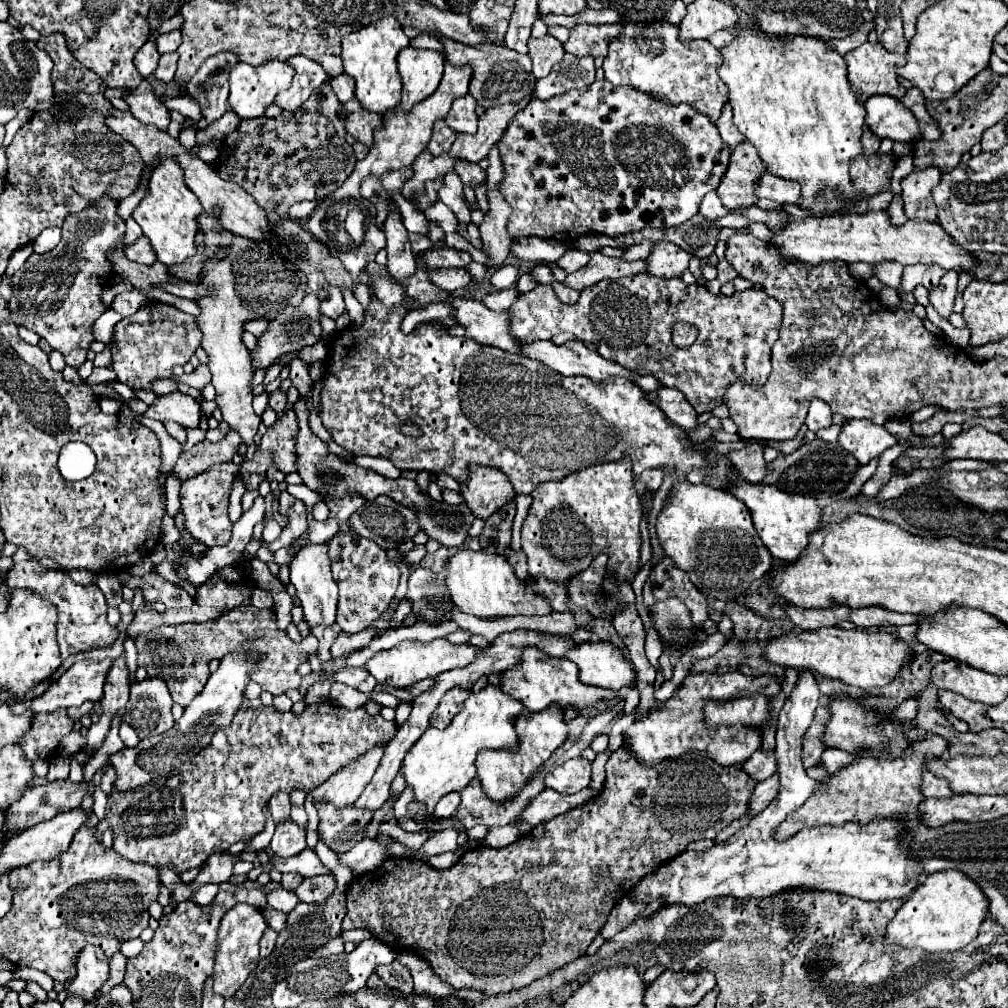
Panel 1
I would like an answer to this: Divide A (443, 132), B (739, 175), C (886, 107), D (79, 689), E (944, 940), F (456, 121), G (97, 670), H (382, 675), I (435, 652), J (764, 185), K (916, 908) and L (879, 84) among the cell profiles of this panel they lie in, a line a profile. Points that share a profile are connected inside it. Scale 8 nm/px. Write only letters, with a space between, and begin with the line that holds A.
A
B
C
D G
E K
F
H I
J
L

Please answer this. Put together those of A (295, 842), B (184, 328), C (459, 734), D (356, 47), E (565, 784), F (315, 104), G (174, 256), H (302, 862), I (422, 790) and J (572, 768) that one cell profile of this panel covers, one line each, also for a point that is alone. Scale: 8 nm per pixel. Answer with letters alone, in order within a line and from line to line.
A
B
C I
D
E J
F
G
H

